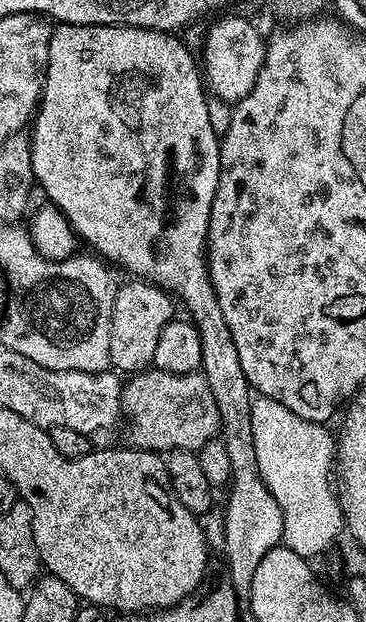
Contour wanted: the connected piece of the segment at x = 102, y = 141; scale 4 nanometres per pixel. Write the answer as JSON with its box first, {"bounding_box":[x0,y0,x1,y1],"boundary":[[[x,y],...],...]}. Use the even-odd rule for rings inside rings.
{"bounding_box":[29,24,284,599],"boundary":[[[59,24],[50,35],[46,82],[42,84],[42,96],[32,117],[34,133],[29,134],[32,171],[37,188],[39,190],[42,188],[46,192],[45,200],[49,204],[55,205],[65,215],[68,223],[74,228],[75,234],[85,244],[87,241],[95,249],[91,250],[103,262],[127,269],[131,278],[149,281],[150,284],[158,286],[159,289],[165,289],[179,302],[182,300],[186,304],[186,309],[190,312],[187,313],[189,320],[193,321],[200,335],[200,359],[202,360],[200,372],[208,379],[208,387],[212,387],[212,399],[216,399],[216,407],[218,408],[220,440],[224,443],[224,447],[228,447],[228,459],[232,463],[232,475],[228,486],[230,494],[226,497],[226,518],[222,521],[222,537],[226,540],[226,569],[230,572],[228,581],[229,584],[233,585],[239,598],[246,599],[250,595],[252,575],[256,575],[256,567],[260,567],[260,559],[264,559],[264,555],[268,555],[268,551],[277,549],[283,544],[284,515],[280,511],[280,503],[276,503],[272,491],[268,491],[268,487],[260,475],[260,467],[256,463],[256,439],[252,439],[252,415],[250,414],[252,390],[244,375],[244,367],[240,367],[240,354],[236,352],[232,331],[228,331],[228,322],[224,320],[224,315],[220,312],[220,299],[216,299],[216,291],[212,287],[212,279],[210,278],[210,264],[206,258],[206,240],[208,239],[212,199],[216,195],[216,187],[220,179],[220,135],[216,131],[212,131],[212,119],[208,119],[208,89],[204,84],[204,73],[200,68],[199,58],[197,61],[190,54],[189,47],[178,37],[181,36],[174,33],[162,33],[158,29],[141,29],[127,25]],[[102,113],[110,113],[114,122],[109,125],[108,122],[102,121]]]}

